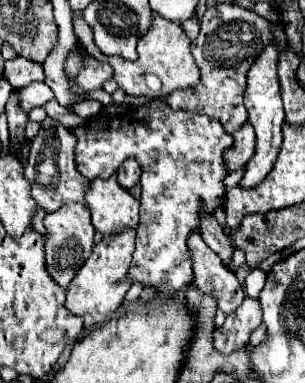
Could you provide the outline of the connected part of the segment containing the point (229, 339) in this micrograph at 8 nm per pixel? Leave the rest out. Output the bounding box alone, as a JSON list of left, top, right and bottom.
[213,297,261,353]

